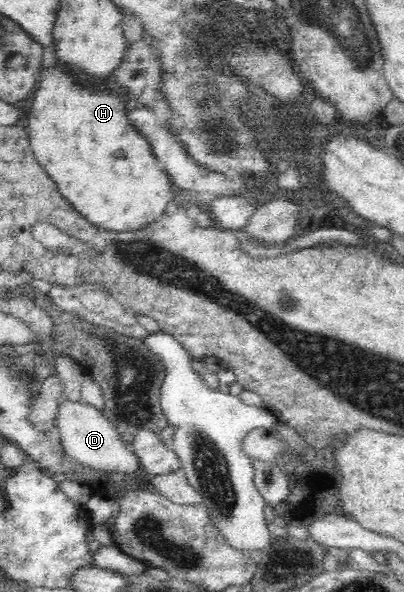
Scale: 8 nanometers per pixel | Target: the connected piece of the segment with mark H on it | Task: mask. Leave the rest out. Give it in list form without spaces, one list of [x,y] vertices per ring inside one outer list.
[[[59,64],[41,71],[41,80],[33,94],[33,108],[27,116],[27,130],[31,149],[35,152],[34,157],[57,184],[59,192],[85,220],[113,232],[141,230],[163,214],[167,204],[173,200],[176,188],[171,188],[169,176],[157,166],[157,160],[151,156],[151,146],[147,146],[147,140],[127,120],[125,110],[132,105],[130,100],[116,87],[93,90],[77,84],[75,77],[76,75]]]

